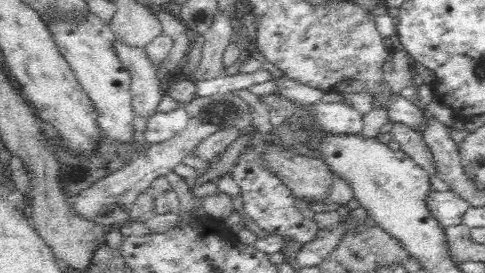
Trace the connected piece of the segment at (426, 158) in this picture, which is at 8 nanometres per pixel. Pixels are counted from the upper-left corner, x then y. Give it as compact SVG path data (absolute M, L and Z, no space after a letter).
M389 120L389 123L392 125L390 130L392 139L399 143L400 149L429 174L435 175L435 163L430 148L423 142L419 133L400 122Z

